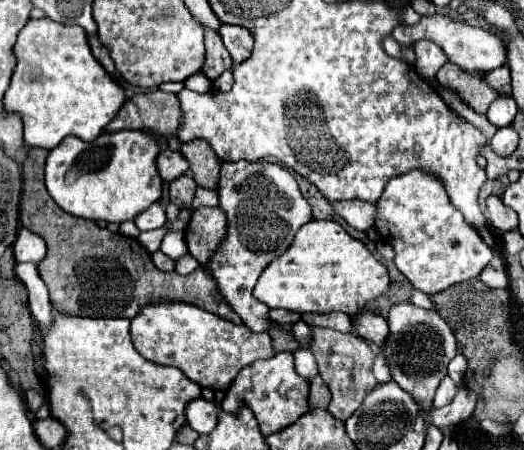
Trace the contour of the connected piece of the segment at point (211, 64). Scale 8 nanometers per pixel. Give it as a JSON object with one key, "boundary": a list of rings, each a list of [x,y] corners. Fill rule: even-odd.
{"boundary":[[[204,29],[204,33],[206,33],[206,61],[202,65],[202,73],[214,81],[220,77],[222,71],[232,69],[232,57],[226,51],[226,47],[216,31]]]}

